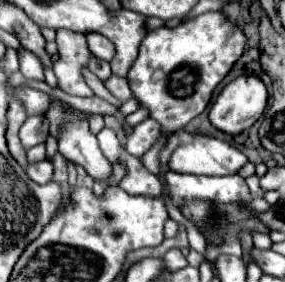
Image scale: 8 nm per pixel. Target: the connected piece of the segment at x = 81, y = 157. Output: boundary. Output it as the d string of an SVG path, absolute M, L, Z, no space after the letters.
M76 118L60 124L58 150L64 158L84 166L94 180L104 180L112 172L112 164L100 152L98 140L90 132L86 118Z

